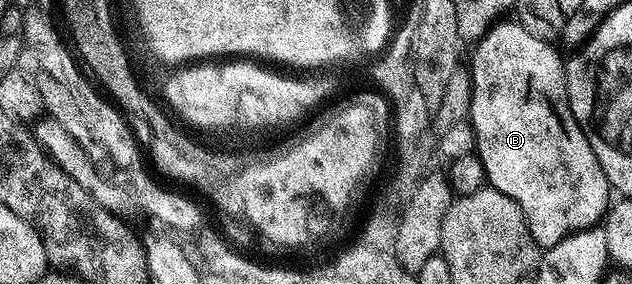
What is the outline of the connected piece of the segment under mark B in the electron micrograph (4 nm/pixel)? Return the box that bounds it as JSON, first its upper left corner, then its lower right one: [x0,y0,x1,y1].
[469,18,613,250]

